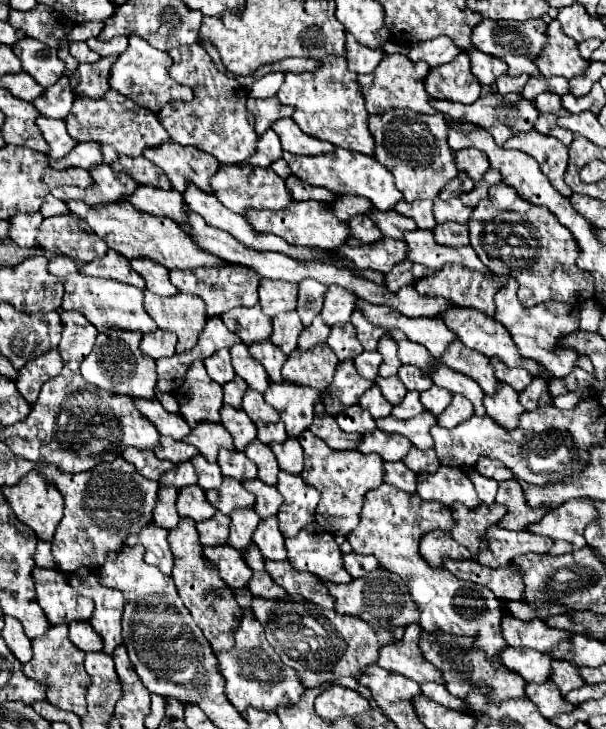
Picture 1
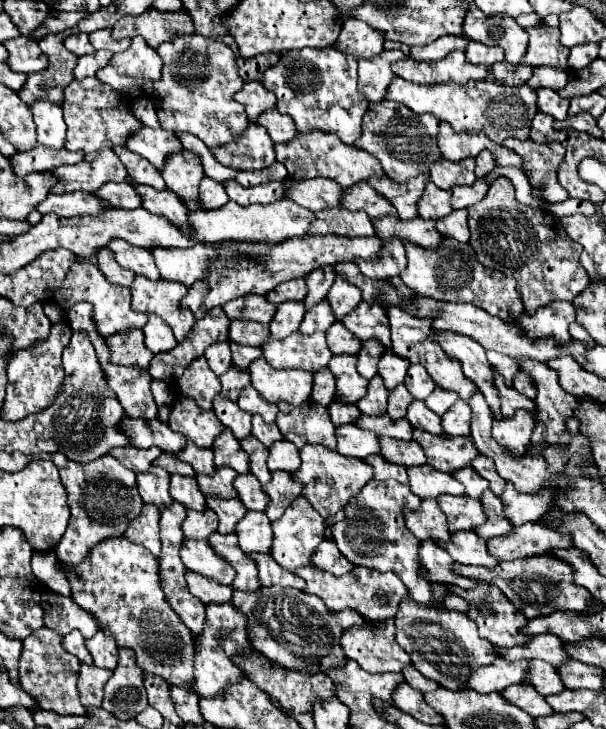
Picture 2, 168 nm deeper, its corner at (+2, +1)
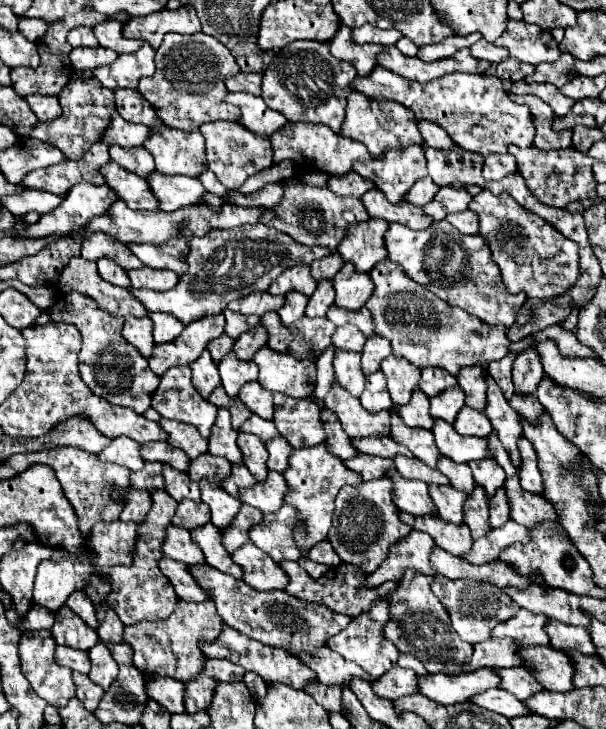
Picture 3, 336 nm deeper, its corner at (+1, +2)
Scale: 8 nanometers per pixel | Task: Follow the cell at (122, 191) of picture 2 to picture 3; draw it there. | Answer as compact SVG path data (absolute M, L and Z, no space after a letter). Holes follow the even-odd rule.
M76 184L66 200L62 200L62 204L58 208L54 208L48 214L42 214L40 220L28 228L22 228L16 236L24 238L24 240L40 240L40 238L48 238L48 236L68 236L70 232L82 228L82 224L88 224L94 216L102 216L106 214L106 204L114 204L118 198L114 196L114 192L110 192L110 188L106 186L94 186L94 184Z

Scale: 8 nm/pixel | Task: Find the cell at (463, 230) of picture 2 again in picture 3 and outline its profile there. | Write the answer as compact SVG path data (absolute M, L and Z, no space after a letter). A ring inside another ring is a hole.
M472 210L450 214L446 220L450 220L450 224L454 224L462 234L478 234L478 214Z

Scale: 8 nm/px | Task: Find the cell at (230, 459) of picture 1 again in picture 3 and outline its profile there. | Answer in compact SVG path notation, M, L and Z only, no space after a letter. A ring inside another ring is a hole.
M220 408L216 422L212 426L210 438L208 438L208 452L214 456L226 458L232 464L242 462L242 452L238 452L236 436L238 436L238 432L234 432L234 428L230 424L230 414L226 412L226 408Z

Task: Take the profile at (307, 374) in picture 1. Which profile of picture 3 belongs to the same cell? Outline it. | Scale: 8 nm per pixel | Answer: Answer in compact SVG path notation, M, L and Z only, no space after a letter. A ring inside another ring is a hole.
M266 312L262 322L268 328L268 346L276 352L318 358L330 344L336 330L328 318L302 318L289 326L282 324L276 312Z

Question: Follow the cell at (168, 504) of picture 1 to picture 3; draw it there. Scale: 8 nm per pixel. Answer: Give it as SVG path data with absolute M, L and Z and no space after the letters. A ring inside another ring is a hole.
M146 462L142 470L130 474L130 486L148 492L154 488L162 488L162 464Z

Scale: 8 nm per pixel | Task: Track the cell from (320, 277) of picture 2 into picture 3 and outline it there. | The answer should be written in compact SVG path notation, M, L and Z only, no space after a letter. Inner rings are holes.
M334 250L330 256L324 256L320 260L314 260L310 264L310 270L312 270L312 276L316 280L322 280L322 278L334 278L334 274L338 272L338 268L342 268L344 260L342 256Z

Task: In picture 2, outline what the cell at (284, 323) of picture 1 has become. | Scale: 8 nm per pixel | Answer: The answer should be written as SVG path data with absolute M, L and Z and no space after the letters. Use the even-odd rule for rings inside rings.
M285 301L285 305L277 305L277 313L269 325L271 335L277 339L285 339L295 333L303 321L305 307L301 301Z

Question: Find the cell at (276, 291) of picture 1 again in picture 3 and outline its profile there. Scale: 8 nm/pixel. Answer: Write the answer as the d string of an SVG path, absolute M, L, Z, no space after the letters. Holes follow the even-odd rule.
M296 264L294 268L288 268L286 272L282 272L274 284L270 284L268 292L270 294L286 294L290 290L298 290L306 296L312 296L312 292L316 290L316 280L310 274L310 266L308 264Z

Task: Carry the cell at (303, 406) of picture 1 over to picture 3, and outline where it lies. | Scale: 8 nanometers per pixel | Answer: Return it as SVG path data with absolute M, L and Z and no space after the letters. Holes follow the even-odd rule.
M262 346L254 362L260 368L258 382L270 392L282 392L290 398L310 398L316 380L316 362L308 358L296 358L290 354L274 352Z

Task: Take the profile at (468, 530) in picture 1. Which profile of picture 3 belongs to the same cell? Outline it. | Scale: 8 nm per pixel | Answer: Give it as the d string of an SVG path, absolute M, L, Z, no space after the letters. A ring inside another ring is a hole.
M430 486L428 494L442 520L450 520L454 524L462 522L462 504L466 502L464 492L458 492L450 486Z

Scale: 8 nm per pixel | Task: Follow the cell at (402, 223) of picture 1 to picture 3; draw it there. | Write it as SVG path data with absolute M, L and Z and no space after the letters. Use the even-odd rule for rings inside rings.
M350 170L350 172L342 174L342 176L330 174L328 180L330 180L328 188L330 188L334 194L338 194L338 196L362 198L362 194L366 194L370 188L374 188L374 182L372 182L372 180L362 178L362 176L356 174L354 170Z

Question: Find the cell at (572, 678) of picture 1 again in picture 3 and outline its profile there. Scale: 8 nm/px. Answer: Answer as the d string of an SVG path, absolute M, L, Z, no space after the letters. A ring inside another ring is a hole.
M518 666L518 668L494 668L494 672L500 676L498 688L512 692L518 700L526 700L526 696L530 696L530 692L542 690L542 686L536 684L534 676L530 676L530 672L526 672L526 668L522 668L522 666Z

